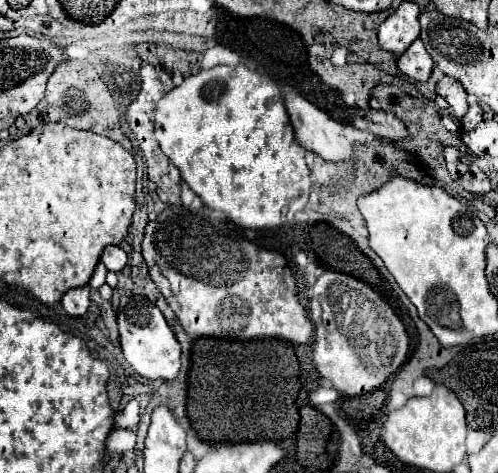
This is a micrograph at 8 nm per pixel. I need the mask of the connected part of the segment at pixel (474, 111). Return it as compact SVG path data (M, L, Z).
M472 105L472 107L468 107L468 113L462 117L462 127L466 131L472 131L472 129L476 129L476 125L480 121L482 121L482 109L480 109L480 105Z

